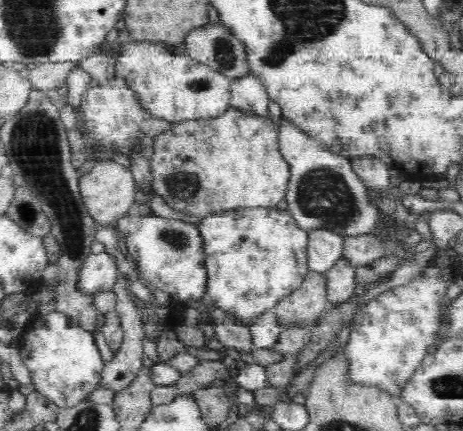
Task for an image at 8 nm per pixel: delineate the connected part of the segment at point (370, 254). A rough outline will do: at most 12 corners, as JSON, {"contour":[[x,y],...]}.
{"contour":[[373,237],[345,238],[341,261],[368,266],[385,255]]}

